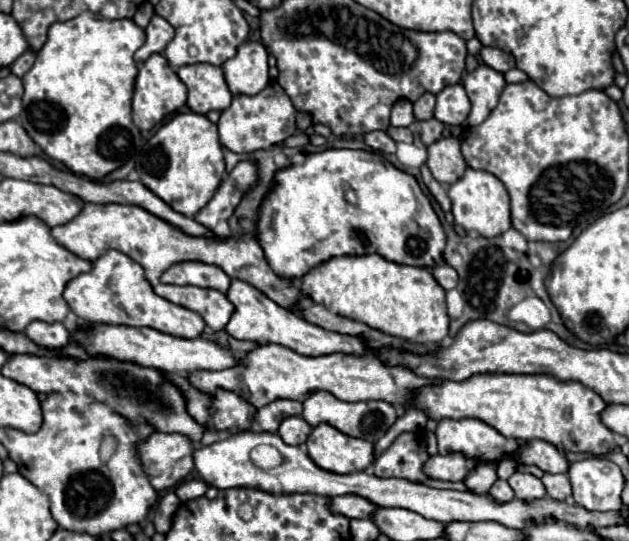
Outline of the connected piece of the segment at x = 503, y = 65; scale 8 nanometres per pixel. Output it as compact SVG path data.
M483 46L483 50L481 50L481 60L483 60L487 66L491 66L493 70L503 72L503 74L509 72L511 68L515 68L513 56L509 56L507 52L503 52L503 50L499 50L499 48Z

